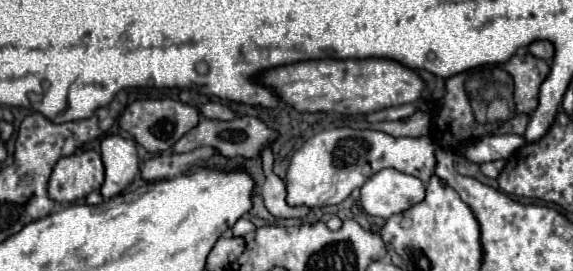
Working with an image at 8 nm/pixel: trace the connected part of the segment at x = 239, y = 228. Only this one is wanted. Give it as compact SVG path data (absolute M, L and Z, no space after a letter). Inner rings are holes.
M242 217L242 219L232 227L232 235L234 235L234 237L242 237L242 239L244 239L246 235L256 233L256 229L258 229L258 227L256 227L248 217Z

